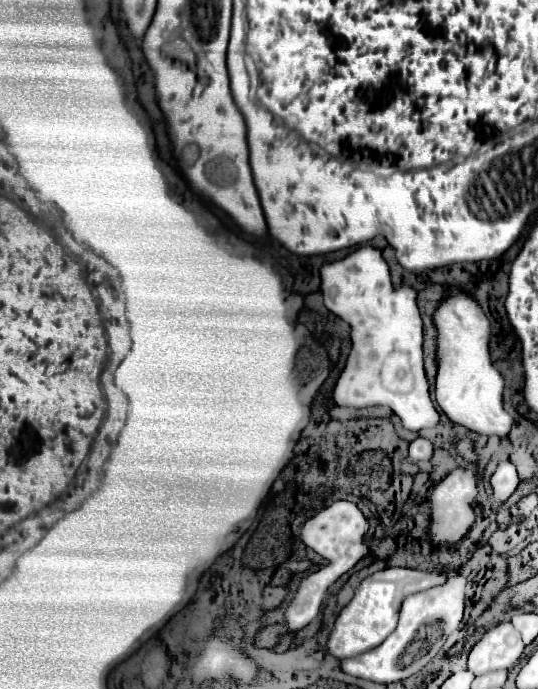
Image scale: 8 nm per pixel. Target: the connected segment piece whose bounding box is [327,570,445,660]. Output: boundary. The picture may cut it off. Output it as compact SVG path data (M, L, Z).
M381 570L381 572L375 572L373 576L365 578L361 582L361 586L357 588L353 600L339 612L339 616L333 622L333 628L327 638L329 654L343 660L343 658L373 650L395 630L401 602L407 596L427 590L431 586L439 586L441 582L445 582L445 578L441 574L407 572L407 570Z

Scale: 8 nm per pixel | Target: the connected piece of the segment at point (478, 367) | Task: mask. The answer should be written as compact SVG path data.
M453 288L445 294L445 300L439 302L433 314L433 324L437 328L437 404L449 420L459 426L483 434L507 436L513 418L503 410L505 382L491 362L491 326L483 314L481 302L475 296Z

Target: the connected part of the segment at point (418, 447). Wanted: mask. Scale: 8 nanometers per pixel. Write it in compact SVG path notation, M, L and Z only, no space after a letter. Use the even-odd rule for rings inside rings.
M415 438L409 444L409 456L413 462L421 462L421 460L431 460L433 456L433 444L425 438Z

